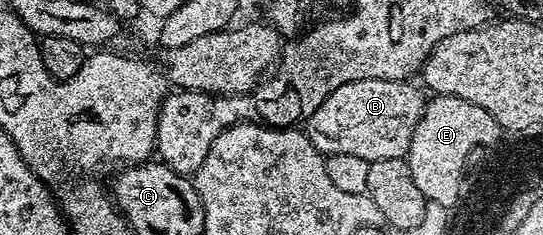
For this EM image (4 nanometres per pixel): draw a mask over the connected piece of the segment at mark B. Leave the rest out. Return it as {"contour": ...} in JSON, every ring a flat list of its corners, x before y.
{"contour":[[354,79,350,83,342,83,342,87,335,89,321,105,316,106,315,111,308,114,306,132,310,143,325,155,359,155,367,161,407,158,414,129,422,119,426,104,425,90,419,84,412,84,416,83,394,79]]}

